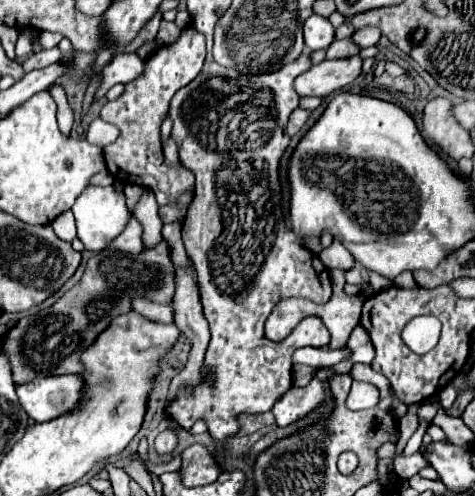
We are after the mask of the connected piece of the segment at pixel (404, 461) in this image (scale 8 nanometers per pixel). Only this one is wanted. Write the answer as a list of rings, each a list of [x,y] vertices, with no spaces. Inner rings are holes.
[[[399,453],[397,457],[395,457],[395,467],[393,467],[393,471],[397,471],[397,475],[401,477],[401,479],[409,479],[409,477],[413,477],[413,475],[417,475],[421,469],[425,469],[425,467],[431,467],[425,459],[421,459],[421,455],[419,453],[415,453],[415,455],[411,455],[411,457],[405,457],[403,453]]]

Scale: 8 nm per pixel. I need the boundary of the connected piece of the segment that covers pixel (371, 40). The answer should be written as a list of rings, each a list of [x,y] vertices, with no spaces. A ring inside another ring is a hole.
[[[365,27],[365,29],[359,29],[353,33],[353,43],[357,43],[357,47],[365,49],[365,47],[371,47],[371,45],[377,45],[379,39],[381,39],[381,33],[377,27]]]

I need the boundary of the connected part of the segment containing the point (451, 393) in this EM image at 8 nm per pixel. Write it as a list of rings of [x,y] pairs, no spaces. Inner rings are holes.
[[[448,384],[439,392],[441,405],[445,410],[448,410],[457,397],[457,392],[452,384]]]

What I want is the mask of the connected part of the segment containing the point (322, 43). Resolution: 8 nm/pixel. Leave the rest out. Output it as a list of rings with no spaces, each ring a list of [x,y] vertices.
[[[315,13],[305,21],[303,33],[305,33],[305,47],[309,51],[327,49],[331,45],[331,41],[335,39],[335,29],[329,23],[329,19],[315,15]]]

